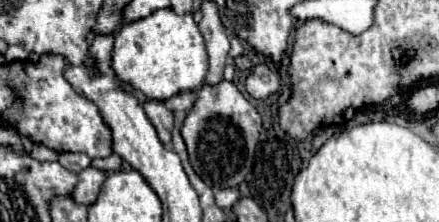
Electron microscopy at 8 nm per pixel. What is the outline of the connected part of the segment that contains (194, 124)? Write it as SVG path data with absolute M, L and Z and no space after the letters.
M221 80L217 84L201 84L197 100L181 126L181 136L187 144L189 162L193 170L201 176L201 180L213 190L233 188L243 182L253 164L259 132L259 112L229 80Z

